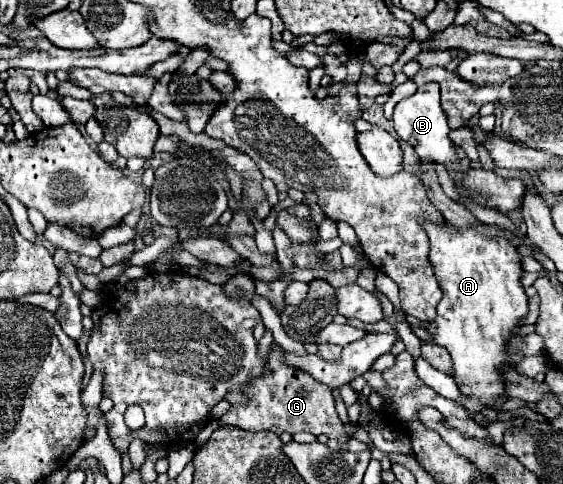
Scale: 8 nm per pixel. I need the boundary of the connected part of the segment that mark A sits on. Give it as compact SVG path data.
M419 218L419 224L431 240L429 260L443 290L429 334L435 344L449 350L455 382L465 396L483 404L503 400L505 382L499 368L505 364L505 342L527 314L527 296L519 282L521 256L505 236L481 234L477 226L455 228L447 222L437 226L425 218Z

